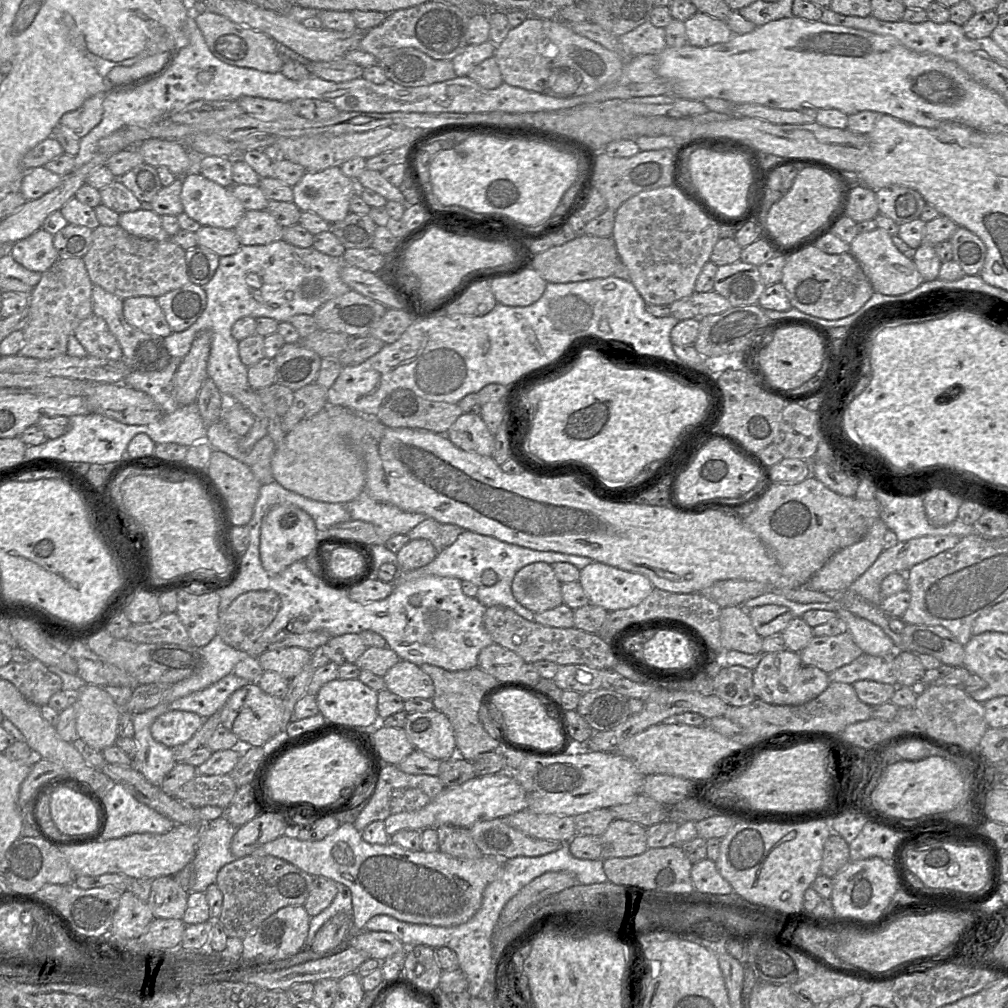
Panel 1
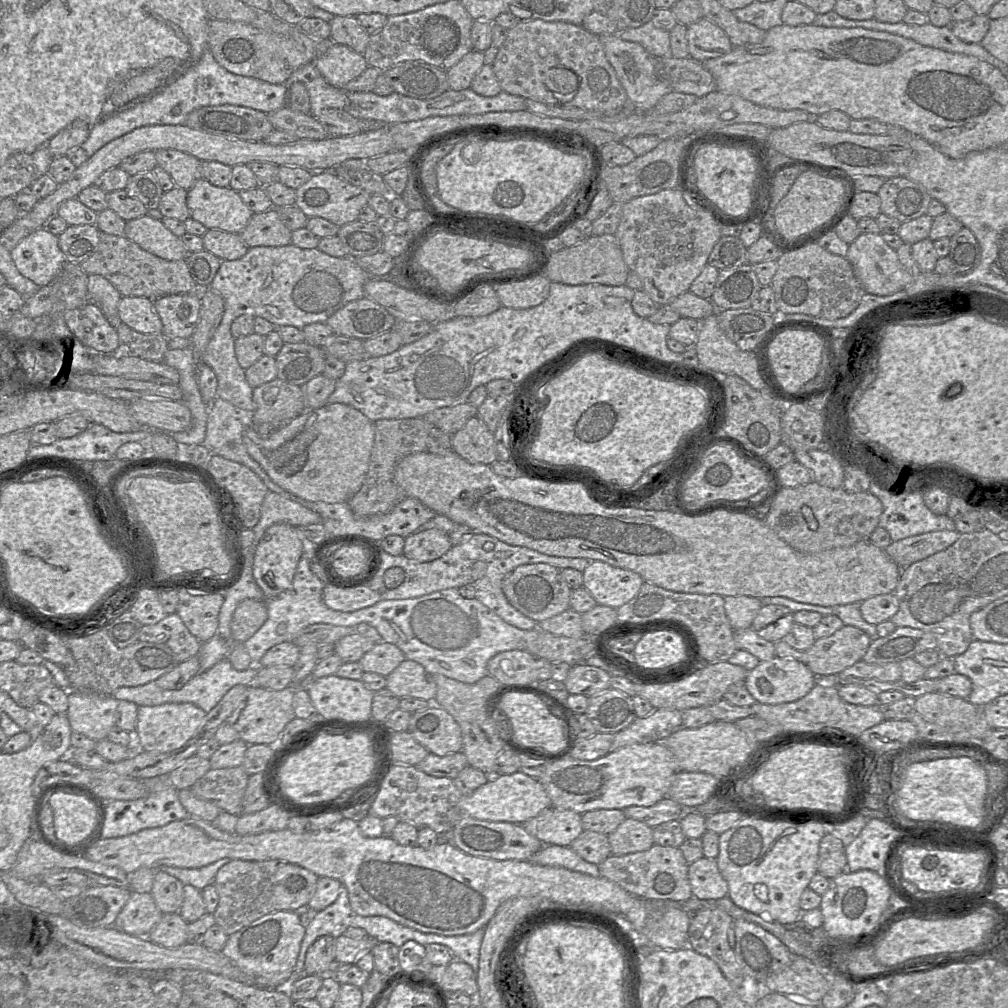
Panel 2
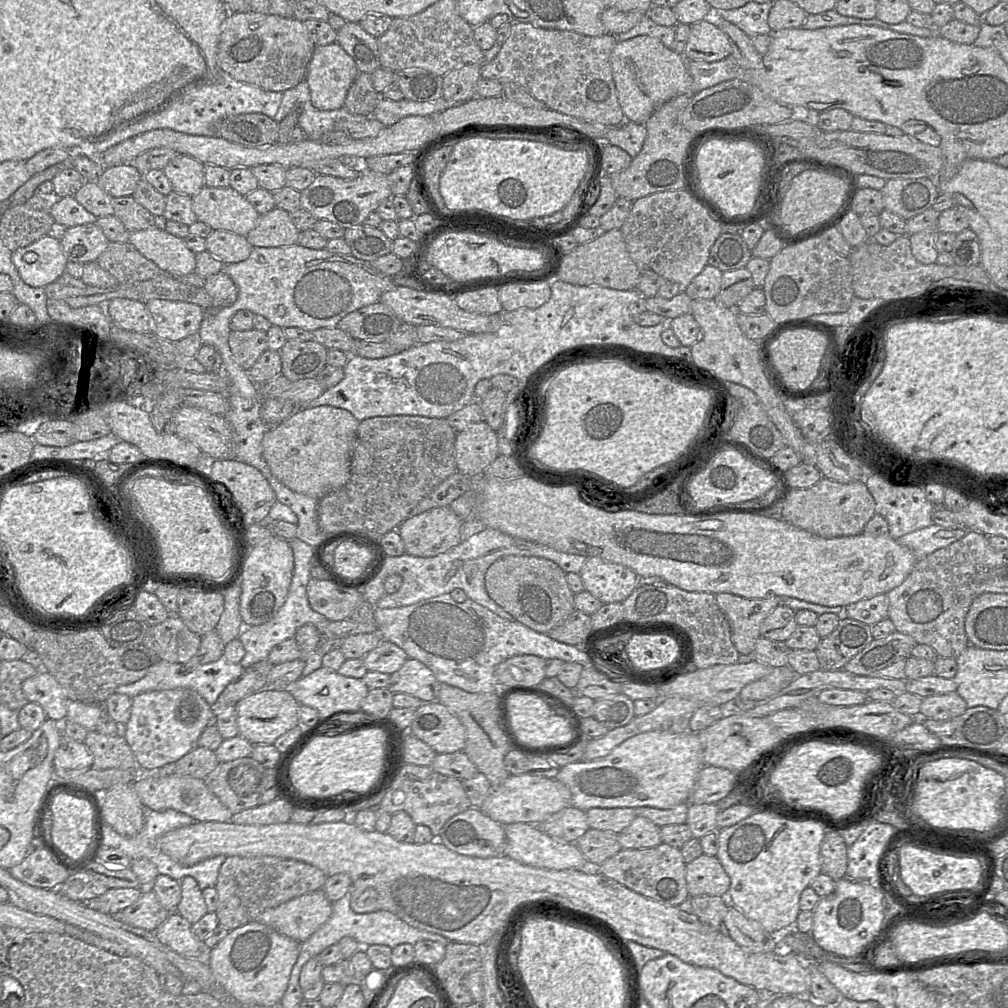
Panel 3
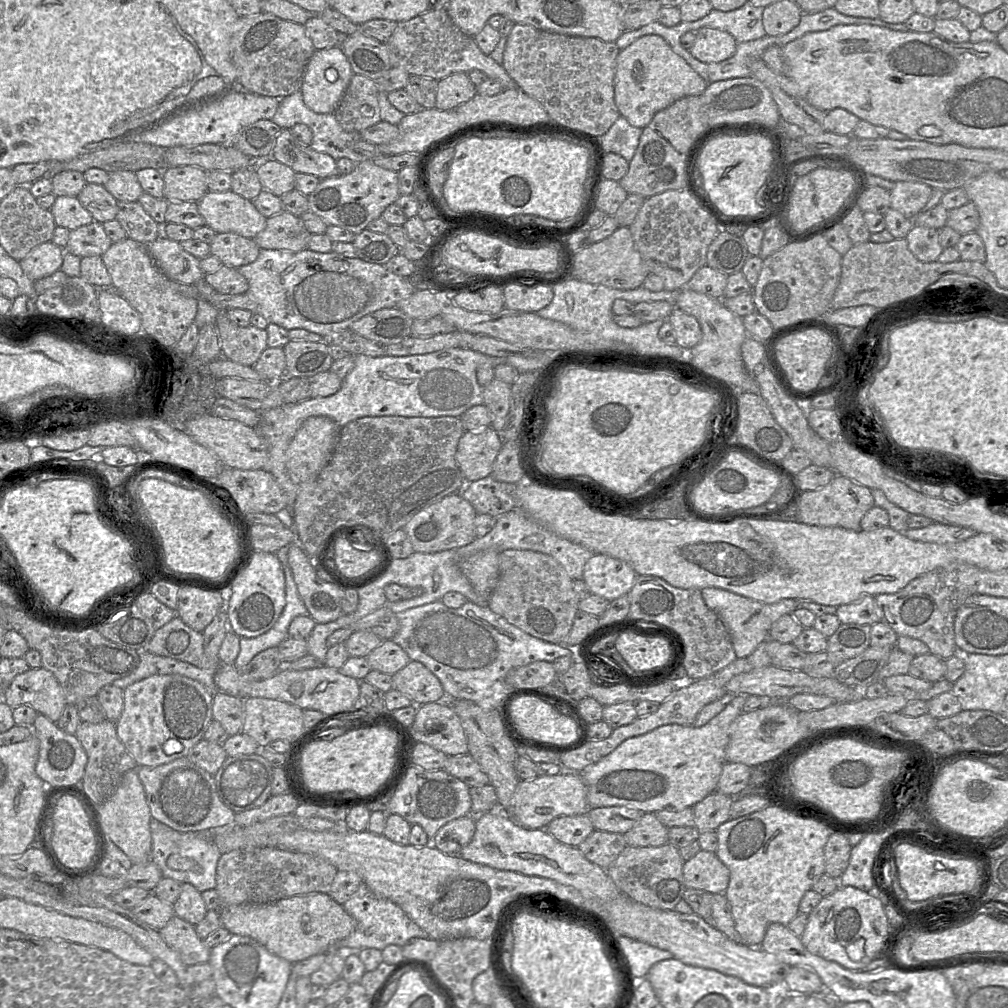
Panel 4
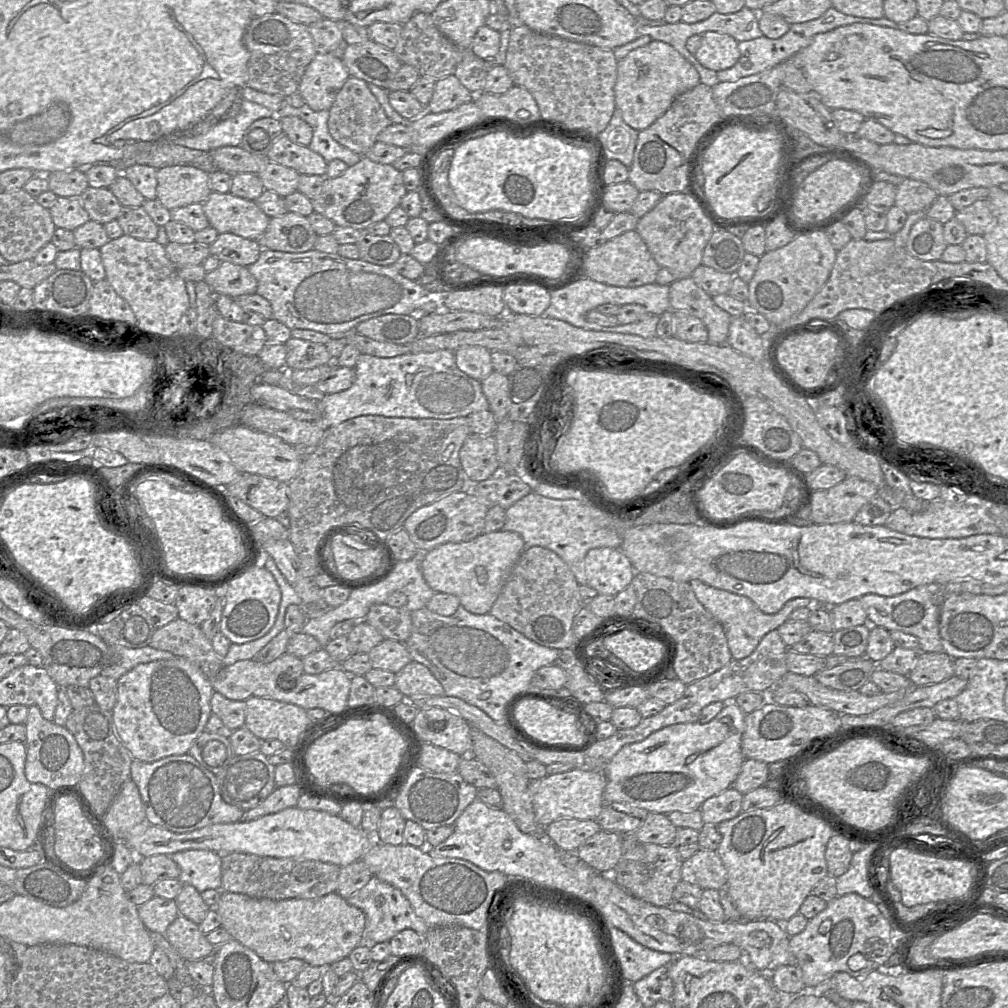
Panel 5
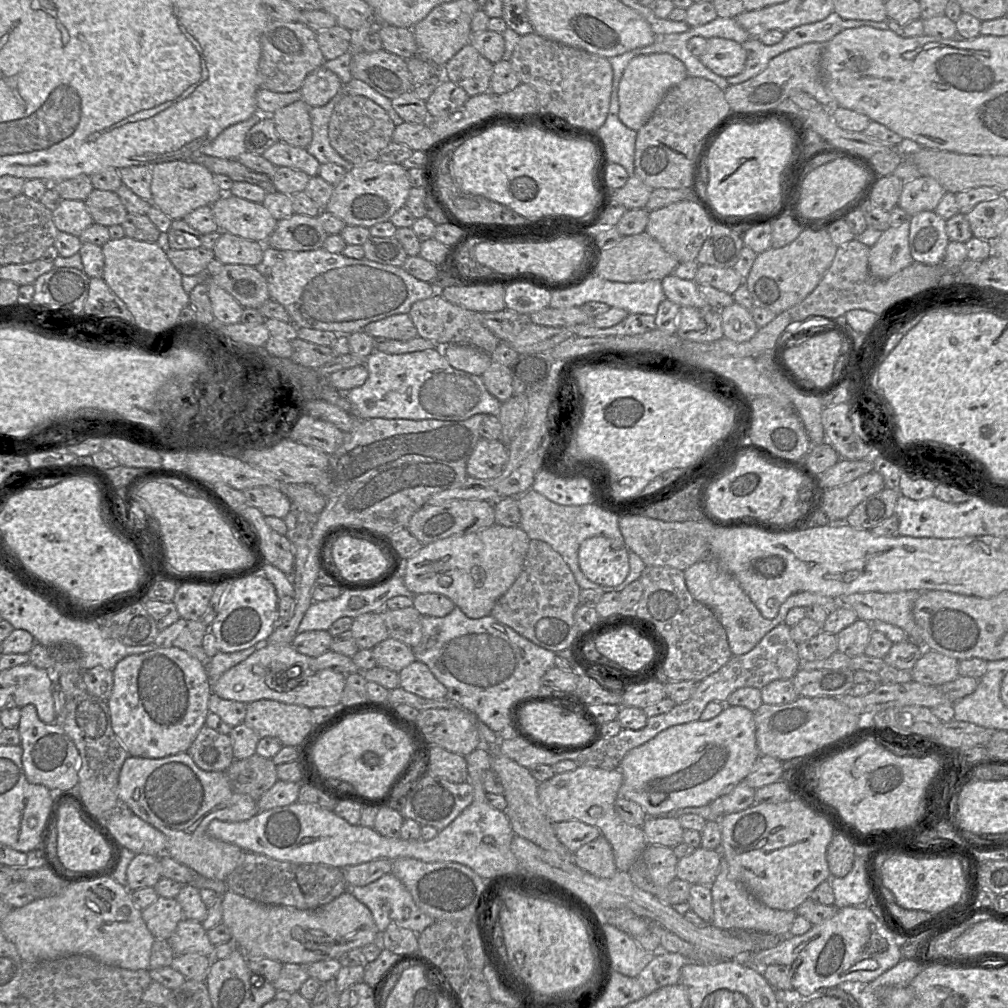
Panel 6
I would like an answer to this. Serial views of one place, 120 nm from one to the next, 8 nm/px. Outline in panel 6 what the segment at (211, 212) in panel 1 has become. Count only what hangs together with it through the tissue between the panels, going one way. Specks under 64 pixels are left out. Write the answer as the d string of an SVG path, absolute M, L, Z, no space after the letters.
M223 194L211 205L214 220L221 232L266 242L276 228L277 220L262 204L231 194Z

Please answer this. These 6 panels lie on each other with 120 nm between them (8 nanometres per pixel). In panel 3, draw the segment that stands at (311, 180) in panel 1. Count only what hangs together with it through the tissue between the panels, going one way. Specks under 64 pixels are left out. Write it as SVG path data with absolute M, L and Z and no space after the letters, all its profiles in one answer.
M361 168L360 175L353 179L317 174L315 180L301 191L301 206L317 219L326 219L347 229L364 224L367 216L376 211L383 200L392 196L386 174Z

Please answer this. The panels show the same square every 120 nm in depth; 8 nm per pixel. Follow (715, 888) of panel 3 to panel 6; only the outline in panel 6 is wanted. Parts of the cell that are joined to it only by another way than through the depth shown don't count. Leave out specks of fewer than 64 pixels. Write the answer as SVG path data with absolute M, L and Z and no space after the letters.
M698 847L690 855L678 860L676 877L691 885L711 887L719 873L720 861L720 850Z

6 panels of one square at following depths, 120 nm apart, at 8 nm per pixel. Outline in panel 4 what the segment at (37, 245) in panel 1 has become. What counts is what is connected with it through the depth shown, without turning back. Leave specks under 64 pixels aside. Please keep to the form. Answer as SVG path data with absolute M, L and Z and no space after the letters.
M47 241L33 248L19 264L25 275L36 281L58 271L63 263L64 253L63 248Z

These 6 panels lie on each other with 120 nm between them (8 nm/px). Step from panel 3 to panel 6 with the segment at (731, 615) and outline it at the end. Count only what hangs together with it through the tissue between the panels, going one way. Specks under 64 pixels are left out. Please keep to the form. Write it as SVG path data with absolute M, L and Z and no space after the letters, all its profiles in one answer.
M709 556L684 570L685 583L690 594L709 608L724 627L732 655L739 656L751 651L762 638L781 623L790 609L819 605L828 613L836 610L840 601L830 596L804 591L790 597L780 606L777 616L773 619L764 618L749 596L744 592L736 579L723 569L719 561Z

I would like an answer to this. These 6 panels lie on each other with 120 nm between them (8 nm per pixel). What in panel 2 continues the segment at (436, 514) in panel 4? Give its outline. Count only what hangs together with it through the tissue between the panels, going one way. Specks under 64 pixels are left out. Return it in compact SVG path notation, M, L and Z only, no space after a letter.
M436 528L416 531L405 538L403 555L409 559L428 562L440 558L450 548L450 535Z

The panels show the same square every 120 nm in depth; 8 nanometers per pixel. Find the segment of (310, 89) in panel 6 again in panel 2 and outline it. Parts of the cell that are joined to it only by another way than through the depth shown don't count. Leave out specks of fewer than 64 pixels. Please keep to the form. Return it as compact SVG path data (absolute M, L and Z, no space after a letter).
M333 43L318 56L314 64L330 85L340 89L360 76L369 66L363 54L337 43Z

